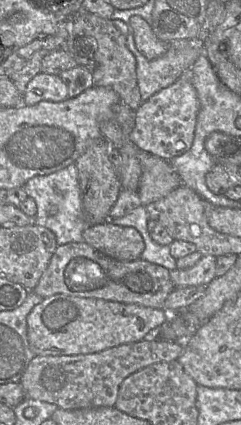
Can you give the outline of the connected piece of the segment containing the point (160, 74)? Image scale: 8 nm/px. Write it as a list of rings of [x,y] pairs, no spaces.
[[[131,29],[126,45],[136,59],[137,84],[143,102],[181,76],[186,76],[196,59],[203,54],[197,41],[179,39],[169,43],[164,55],[148,60],[137,49]]]

